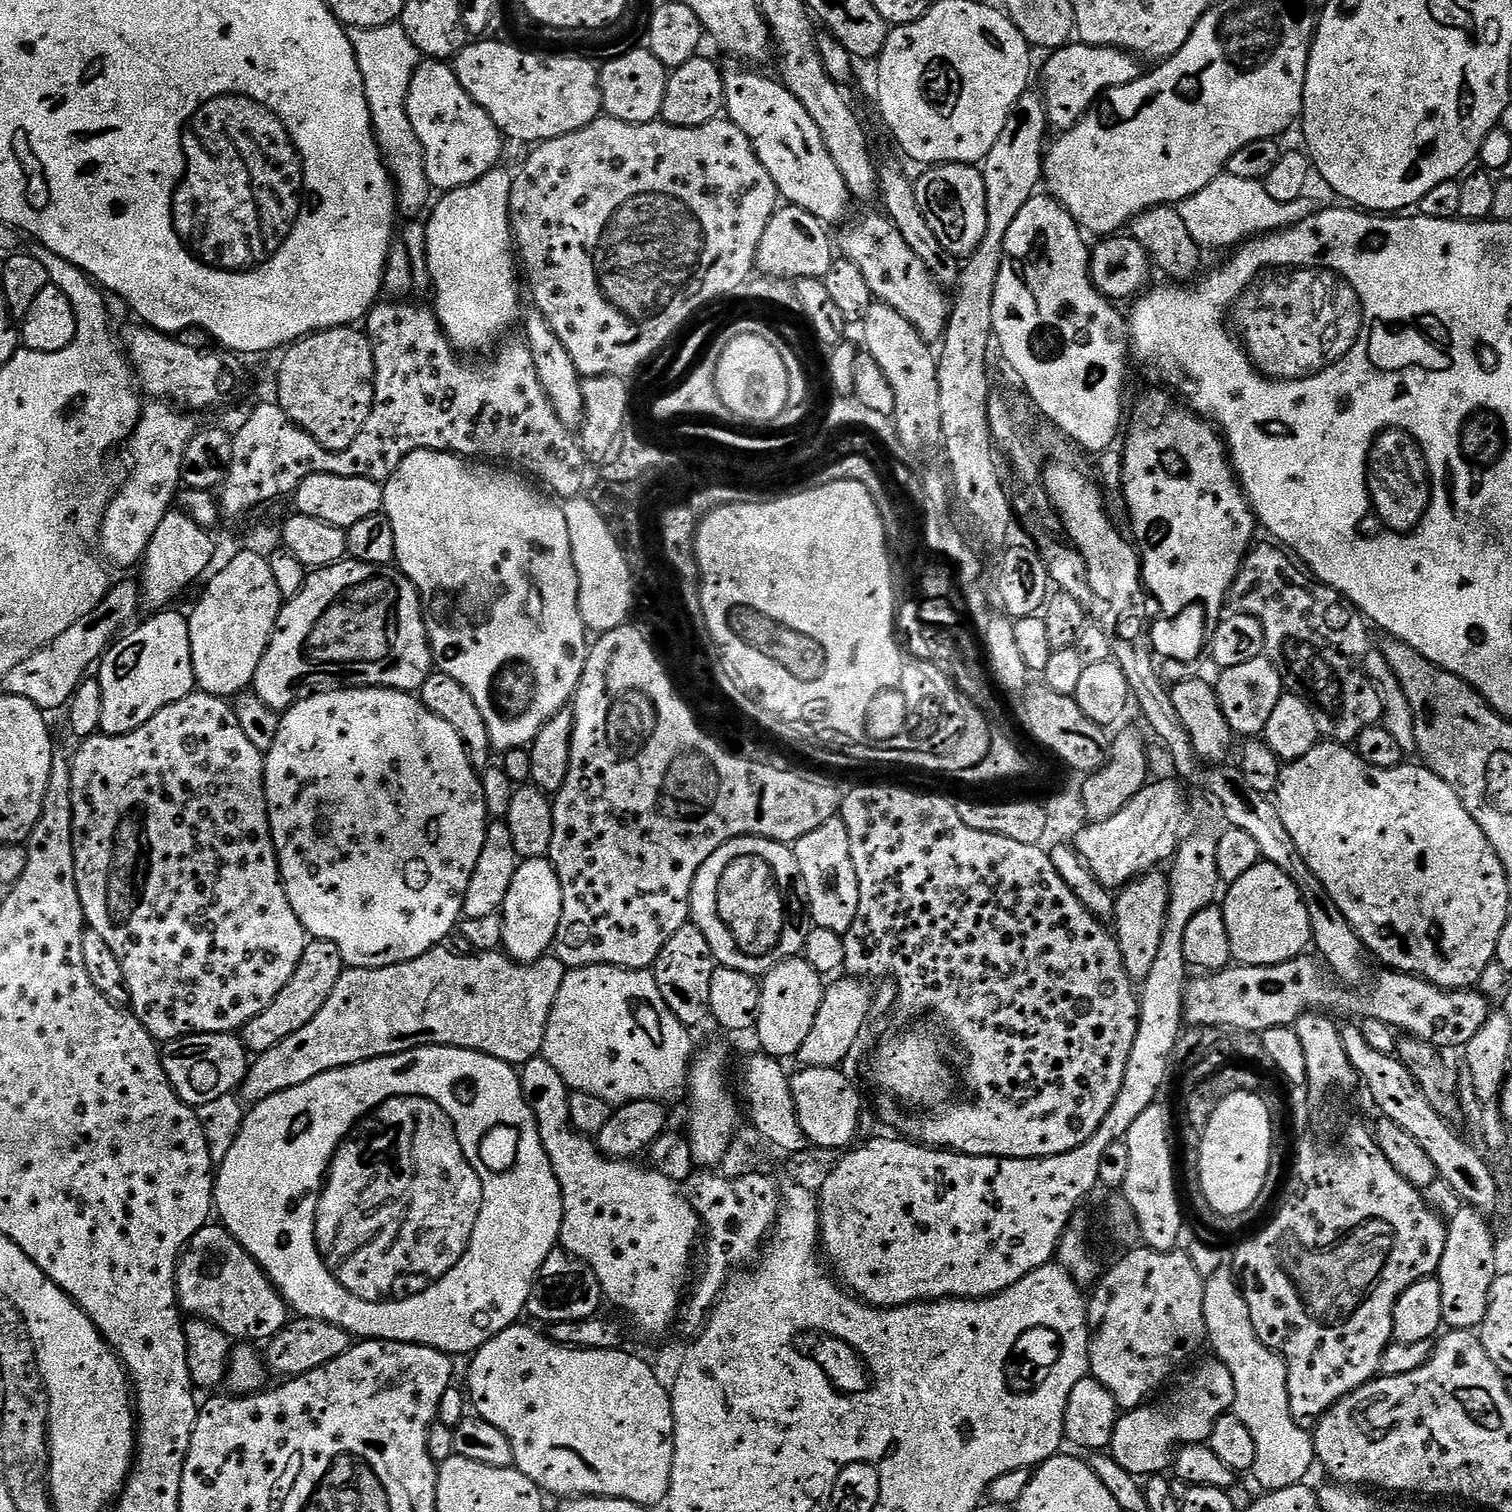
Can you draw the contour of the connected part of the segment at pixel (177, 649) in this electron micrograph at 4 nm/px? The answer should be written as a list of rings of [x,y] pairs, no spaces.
[[[161,610],[149,615],[147,617],[149,620],[145,624],[137,623],[131,630],[125,631],[99,661],[98,681],[102,694],[99,731],[103,735],[121,736],[127,732],[138,730],[138,726],[150,722],[150,718],[154,718],[154,714],[158,714],[158,710],[186,698],[197,687],[192,655],[190,654],[188,622],[185,613],[172,611]]]

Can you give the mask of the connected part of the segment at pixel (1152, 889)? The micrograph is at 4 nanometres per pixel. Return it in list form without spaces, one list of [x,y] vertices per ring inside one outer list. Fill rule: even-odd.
[[[1153,870],[1145,875],[1137,876],[1130,884],[1119,889],[1116,896],[1116,914],[1114,917],[1114,935],[1122,950],[1122,962],[1126,974],[1134,982],[1143,982],[1154,966],[1154,957],[1162,944],[1164,923],[1168,917],[1168,877],[1163,871]]]

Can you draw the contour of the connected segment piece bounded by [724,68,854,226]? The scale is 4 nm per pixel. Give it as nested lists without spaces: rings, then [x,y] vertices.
[[[736,68],[733,72],[730,70],[724,72],[724,112],[727,119],[734,122],[734,126],[738,126],[738,130],[742,130],[742,134],[746,134],[746,138],[750,138],[750,142],[754,146],[754,154],[758,154],[758,162],[762,162],[762,166],[766,166],[766,174],[770,174],[770,178],[774,178],[774,186],[777,193],[781,197],[784,196],[789,205],[794,208],[801,208],[810,214],[814,214],[820,219],[820,223],[825,226],[839,225],[841,222],[847,221],[848,207],[854,204],[852,196],[848,192],[846,186],[846,178],[842,178],[838,166],[834,166],[834,158],[830,158],[830,150],[826,150],[826,142],[822,142],[822,134],[818,134],[818,126],[814,126],[814,118],[810,118],[810,114],[806,114],[806,106],[802,106],[802,102],[798,102],[798,98],[794,98],[794,94],[790,94],[790,90],[785,88],[779,79],[771,80],[768,76],[759,76],[756,72],[743,72],[742,69]]]

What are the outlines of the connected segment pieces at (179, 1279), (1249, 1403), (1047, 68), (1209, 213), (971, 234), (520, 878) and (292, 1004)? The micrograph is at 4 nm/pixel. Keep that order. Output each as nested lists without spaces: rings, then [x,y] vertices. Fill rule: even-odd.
[[[216,1222],[205,1224],[185,1247],[180,1263],[176,1265],[176,1299],[189,1317],[210,1321],[236,1342],[267,1342],[290,1323],[288,1302],[282,1299],[268,1275],[261,1270],[260,1263]]]
[[[1223,1266],[1214,1271],[1204,1282],[1204,1331],[1207,1343],[1212,1343],[1215,1359],[1221,1360],[1230,1370],[1234,1378],[1234,1402],[1232,1412],[1250,1430],[1254,1438],[1256,1453],[1254,1454],[1254,1466],[1251,1475],[1261,1484],[1261,1489],[1277,1492],[1283,1488],[1289,1488],[1295,1484],[1303,1484],[1309,1478],[1308,1471],[1316,1460],[1316,1448],[1312,1445],[1313,1433],[1303,1424],[1299,1424],[1290,1414],[1290,1394],[1286,1390],[1286,1366],[1284,1359],[1277,1352],[1270,1349],[1254,1334],[1254,1326],[1250,1322],[1250,1310],[1246,1306],[1238,1276],[1231,1267]]]
[[[1069,42],[1049,56],[1052,57],[1044,64],[1042,95],[1048,123],[1056,130],[1073,128],[1108,89],[1126,86],[1142,74],[1141,61],[1133,53],[1118,48]]]
[[[1221,174],[1215,176],[1205,188],[1198,190],[1198,194],[1190,194],[1190,198],[1180,201],[1178,211],[1182,216],[1182,222],[1186,222],[1186,230],[1190,230],[1190,238],[1194,238],[1194,242],[1201,250],[1208,250],[1208,248],[1232,250],[1243,244],[1245,240],[1251,240],[1254,234],[1263,234],[1281,226],[1296,224],[1298,221],[1306,219],[1307,216],[1311,216],[1314,205],[1310,200],[1305,198],[1294,202],[1274,202],[1274,198],[1270,198],[1270,194],[1266,194],[1261,181]]]
[[[941,164],[929,167],[920,178],[915,179],[915,197],[919,209],[926,217],[930,230],[938,237],[938,242],[957,258],[966,258],[980,244],[986,232],[986,188],[983,171],[975,165]]]
[[[547,858],[538,860],[521,859],[516,866],[514,882],[510,882],[510,890],[506,890],[506,902],[502,909],[502,948],[518,964],[533,964],[535,960],[549,955],[555,945],[558,934],[558,922],[562,922],[562,886],[558,882],[558,874],[554,870],[552,861]]]
[[[309,939],[302,954],[302,962],[298,962],[298,970],[294,970],[294,978],[290,978],[278,998],[274,998],[274,1002],[266,1006],[262,1014],[244,1025],[242,1039],[249,1053],[259,1054],[270,1050],[270,1046],[278,1046],[282,1038],[302,1030],[302,1026],[306,1026],[306,1022],[310,1022],[310,1018],[314,1018],[314,1014],[318,1014],[318,1010],[326,1006],[326,998],[330,998],[330,990],[338,986],[338,978],[344,973],[345,967],[342,954],[338,946],[334,946],[334,942]]]

